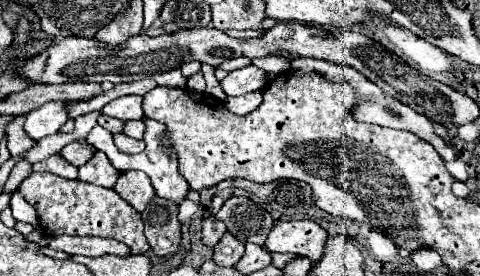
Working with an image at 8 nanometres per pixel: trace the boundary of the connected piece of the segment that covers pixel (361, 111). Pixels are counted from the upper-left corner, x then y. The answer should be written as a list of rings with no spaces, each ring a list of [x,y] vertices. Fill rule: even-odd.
[[[296,57],[296,59],[292,61],[292,69],[320,73],[320,75],[324,75],[324,77],[330,79],[330,81],[348,81],[348,83],[356,89],[356,93],[364,99],[364,101],[360,103],[360,107],[356,107],[356,117],[358,117],[362,123],[376,123],[376,125],[382,125],[382,127],[392,127],[392,129],[406,129],[406,131],[412,131],[412,133],[418,135],[420,139],[432,143],[444,161],[454,161],[454,159],[458,159],[456,151],[454,151],[450,145],[446,145],[446,143],[434,133],[432,123],[430,123],[428,119],[424,119],[424,115],[416,115],[416,111],[410,109],[408,105],[402,105],[402,103],[396,101],[394,97],[384,95],[382,89],[378,89],[372,81],[368,81],[368,79],[366,79],[362,73],[358,73],[356,69],[352,69],[352,67],[342,67],[342,65],[334,65],[334,63],[328,63],[328,61],[310,59],[310,57]]]

